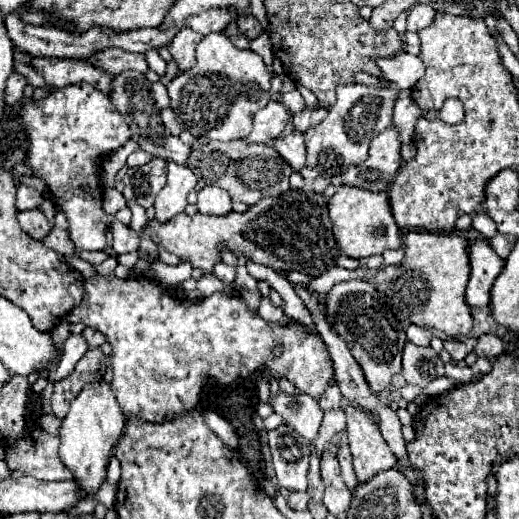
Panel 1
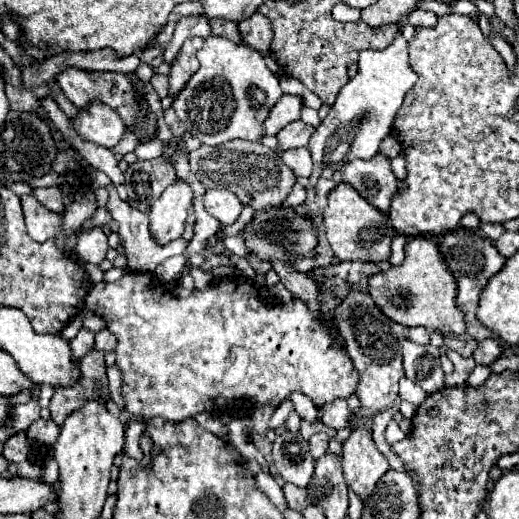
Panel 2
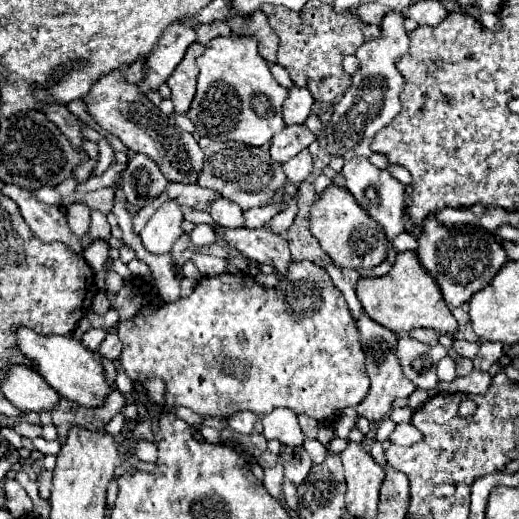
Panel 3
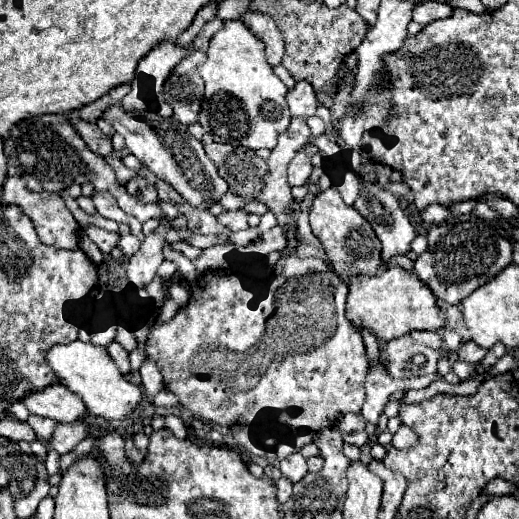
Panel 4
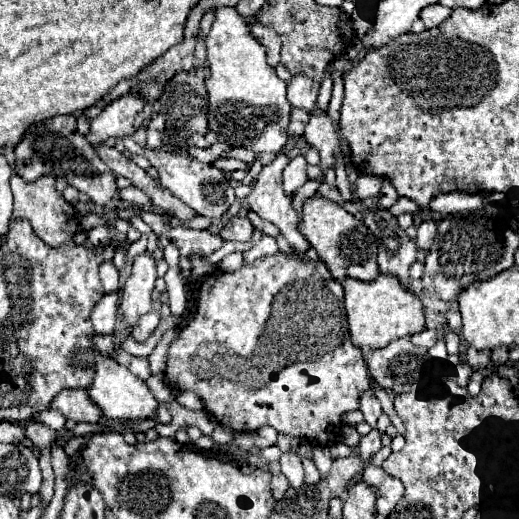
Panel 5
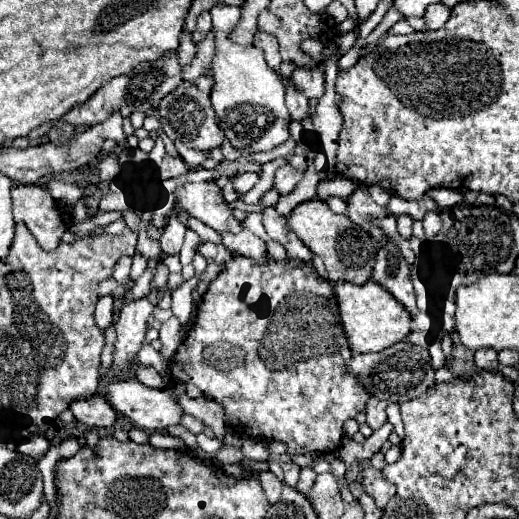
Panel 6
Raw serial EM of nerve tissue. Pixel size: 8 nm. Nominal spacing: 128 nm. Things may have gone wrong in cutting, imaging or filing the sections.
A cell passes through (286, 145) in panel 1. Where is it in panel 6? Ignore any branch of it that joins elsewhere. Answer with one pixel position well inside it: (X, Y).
(287, 177)

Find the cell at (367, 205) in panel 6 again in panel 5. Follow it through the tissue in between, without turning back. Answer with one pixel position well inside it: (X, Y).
(368, 186)

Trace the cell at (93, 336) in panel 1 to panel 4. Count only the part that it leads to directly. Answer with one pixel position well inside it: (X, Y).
(121, 357)

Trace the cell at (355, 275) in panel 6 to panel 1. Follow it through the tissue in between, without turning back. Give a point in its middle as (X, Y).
(364, 225)

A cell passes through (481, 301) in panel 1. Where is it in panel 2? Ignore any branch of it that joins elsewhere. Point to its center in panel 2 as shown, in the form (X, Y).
(471, 257)

